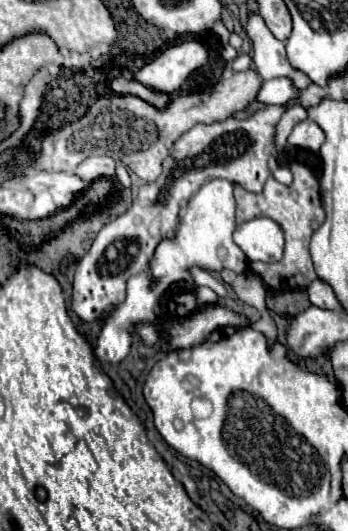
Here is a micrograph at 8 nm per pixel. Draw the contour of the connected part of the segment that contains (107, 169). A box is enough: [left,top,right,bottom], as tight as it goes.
[74,156,114,184]

